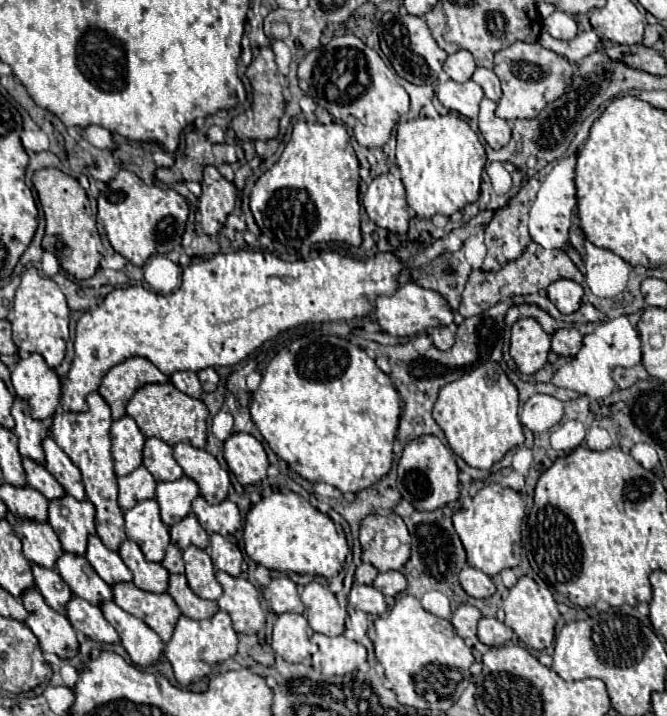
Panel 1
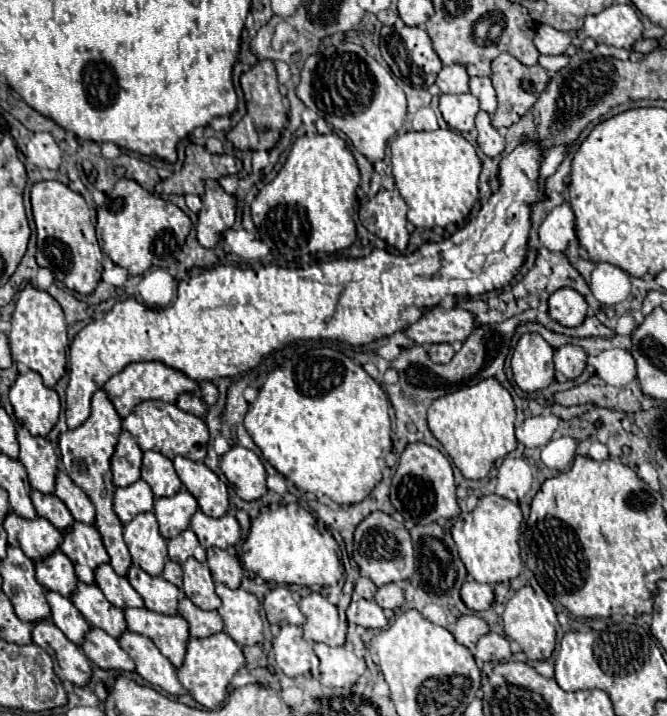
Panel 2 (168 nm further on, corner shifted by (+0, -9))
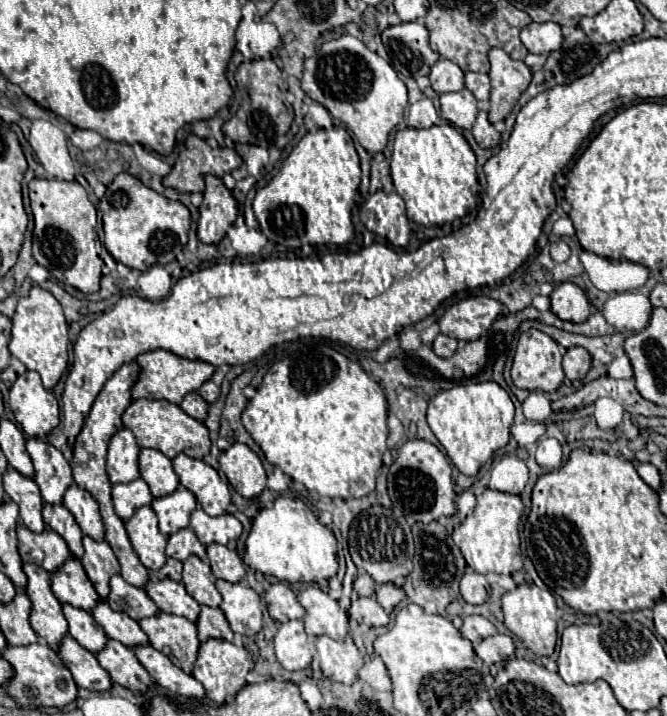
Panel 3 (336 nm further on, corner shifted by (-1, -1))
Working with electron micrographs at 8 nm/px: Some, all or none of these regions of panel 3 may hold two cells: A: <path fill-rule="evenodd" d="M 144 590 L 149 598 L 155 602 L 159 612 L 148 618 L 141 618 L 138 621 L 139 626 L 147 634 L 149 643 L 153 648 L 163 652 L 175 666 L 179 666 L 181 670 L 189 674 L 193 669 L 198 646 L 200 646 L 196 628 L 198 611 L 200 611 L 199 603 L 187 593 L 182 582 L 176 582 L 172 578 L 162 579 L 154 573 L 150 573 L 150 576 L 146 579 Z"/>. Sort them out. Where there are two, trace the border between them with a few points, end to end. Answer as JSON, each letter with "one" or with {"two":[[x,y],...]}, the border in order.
{"A":{"two":[[159,611],[182,615],[195,623]]}}

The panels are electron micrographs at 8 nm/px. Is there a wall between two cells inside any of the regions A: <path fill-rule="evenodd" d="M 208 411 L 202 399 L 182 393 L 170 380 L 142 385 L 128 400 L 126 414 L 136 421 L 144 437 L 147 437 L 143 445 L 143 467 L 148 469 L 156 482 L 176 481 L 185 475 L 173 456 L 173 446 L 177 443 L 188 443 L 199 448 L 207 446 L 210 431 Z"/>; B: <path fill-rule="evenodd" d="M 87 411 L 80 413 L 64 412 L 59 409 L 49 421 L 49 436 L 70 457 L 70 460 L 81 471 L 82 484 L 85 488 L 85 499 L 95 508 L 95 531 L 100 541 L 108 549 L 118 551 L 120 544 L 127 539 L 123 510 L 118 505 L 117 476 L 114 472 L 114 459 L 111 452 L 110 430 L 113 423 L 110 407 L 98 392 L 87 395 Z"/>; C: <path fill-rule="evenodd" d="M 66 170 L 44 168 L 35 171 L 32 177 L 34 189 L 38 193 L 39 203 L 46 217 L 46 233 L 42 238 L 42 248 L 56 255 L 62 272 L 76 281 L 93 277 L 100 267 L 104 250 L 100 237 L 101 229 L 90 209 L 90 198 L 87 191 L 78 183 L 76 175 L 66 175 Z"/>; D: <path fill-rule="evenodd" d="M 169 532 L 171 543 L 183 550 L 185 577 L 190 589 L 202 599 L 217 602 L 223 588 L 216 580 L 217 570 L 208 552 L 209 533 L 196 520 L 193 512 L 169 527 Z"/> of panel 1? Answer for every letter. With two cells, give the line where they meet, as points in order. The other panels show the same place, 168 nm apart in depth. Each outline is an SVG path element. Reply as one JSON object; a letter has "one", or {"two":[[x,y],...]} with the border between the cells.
{"A":{"two":[[147,438],[157,436],[172,446]]},"B":"one","C":"one","D":{"two":[[183,550],[190,544],[195,544],[207,550]]}}

